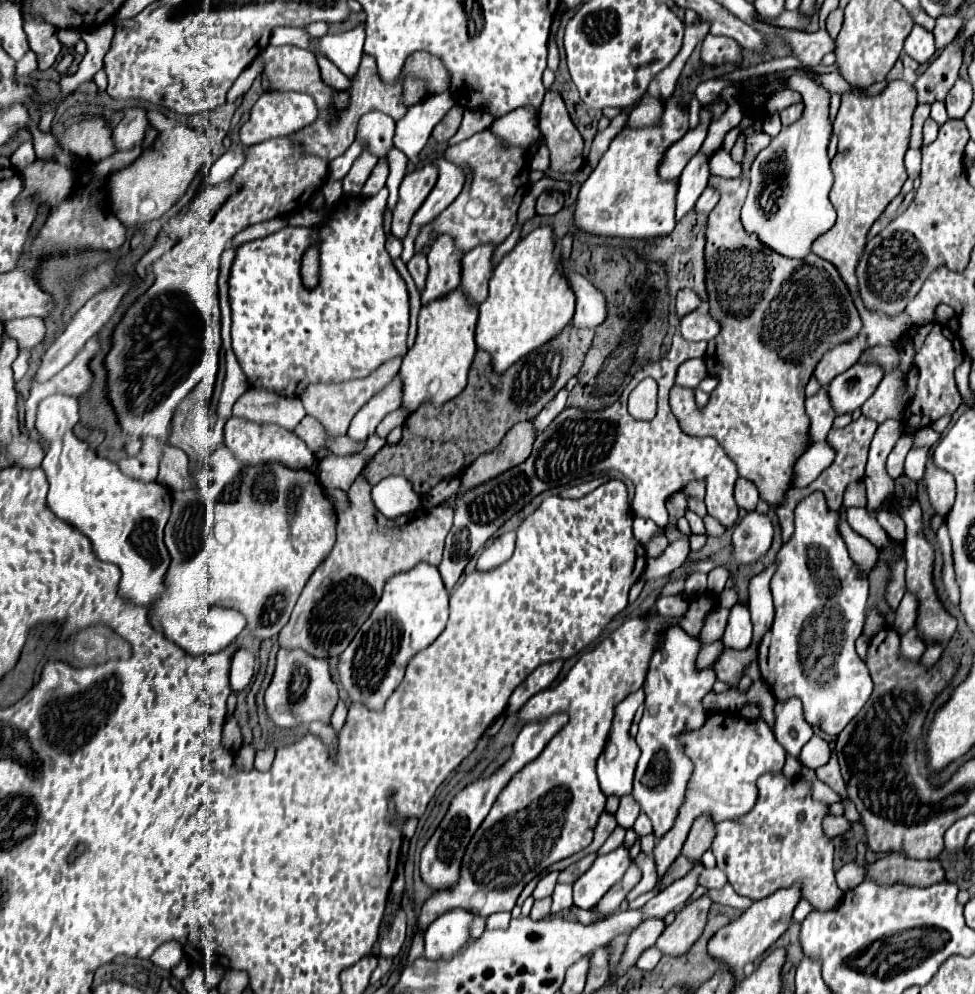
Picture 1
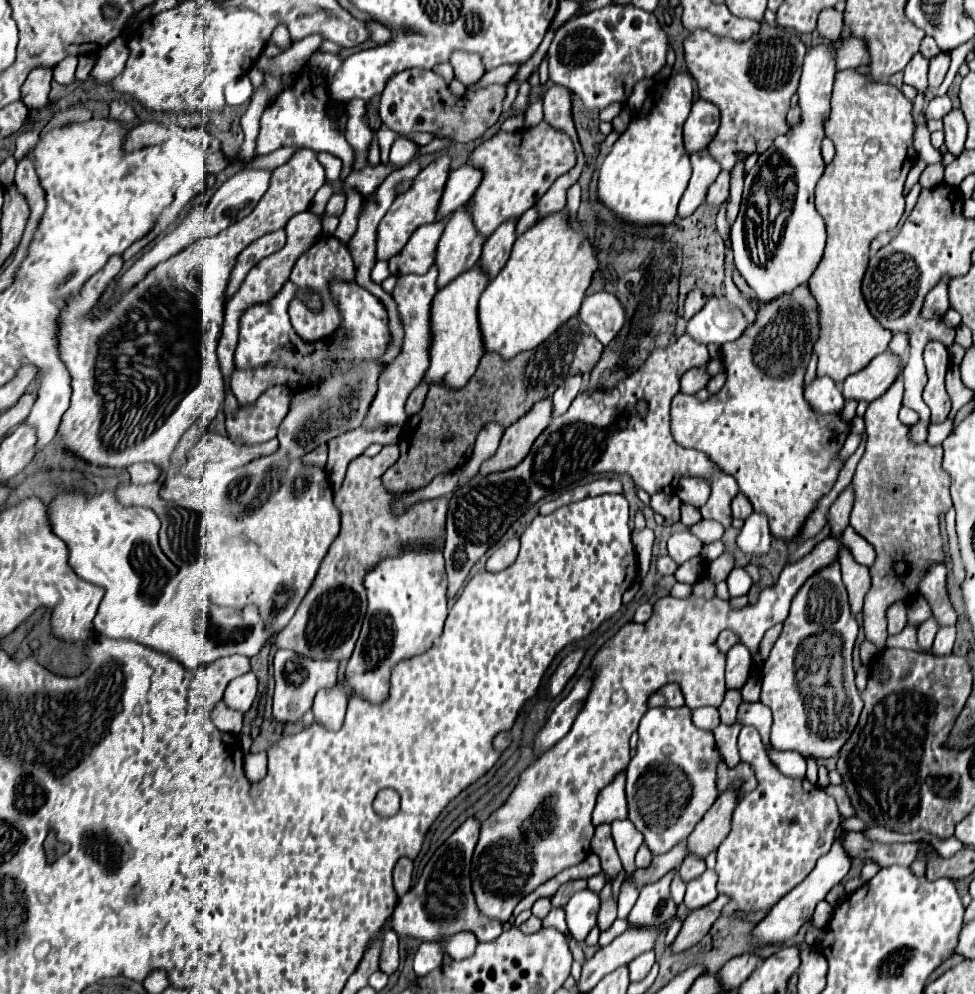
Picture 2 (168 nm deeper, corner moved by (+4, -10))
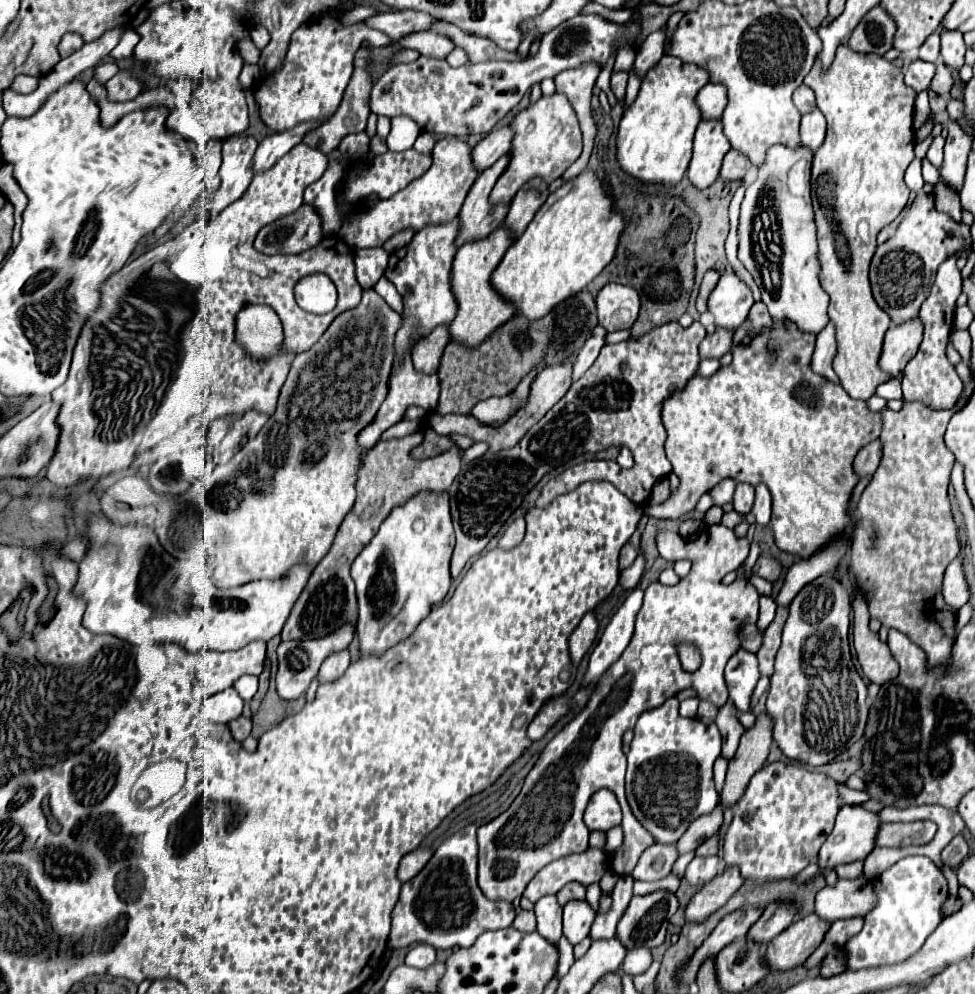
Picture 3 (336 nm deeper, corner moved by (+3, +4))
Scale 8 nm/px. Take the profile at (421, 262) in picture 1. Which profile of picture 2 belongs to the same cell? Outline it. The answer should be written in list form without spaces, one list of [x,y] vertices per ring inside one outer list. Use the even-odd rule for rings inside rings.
[[[433,266],[427,274],[419,276],[419,274],[407,274],[407,276],[399,276],[397,278],[397,286],[393,290],[393,296],[399,304],[399,312],[405,324],[405,342],[403,342],[403,350],[401,356],[397,356],[395,362],[389,364],[389,372],[383,372],[379,378],[379,390],[363,418],[363,428],[367,430],[377,430],[381,426],[391,426],[391,424],[405,424],[407,416],[405,416],[405,400],[411,394],[411,388],[419,386],[421,376],[425,374],[425,364],[429,364],[425,360],[425,340],[429,340],[429,300],[433,300],[435,292],[437,292],[437,268]]]

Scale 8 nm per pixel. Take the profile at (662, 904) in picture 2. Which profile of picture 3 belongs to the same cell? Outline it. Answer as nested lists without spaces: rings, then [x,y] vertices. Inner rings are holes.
[[[654,892],[650,896],[632,898],[618,922],[616,938],[626,950],[638,946],[654,948],[664,942],[668,920],[678,908],[678,900],[670,892]]]

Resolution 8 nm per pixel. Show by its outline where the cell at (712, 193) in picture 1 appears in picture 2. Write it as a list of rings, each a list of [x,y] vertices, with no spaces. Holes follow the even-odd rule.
[[[721,172],[721,174],[717,176],[717,180],[709,186],[705,204],[709,204],[709,206],[719,206],[721,202],[727,200],[727,196],[729,196],[729,172]]]

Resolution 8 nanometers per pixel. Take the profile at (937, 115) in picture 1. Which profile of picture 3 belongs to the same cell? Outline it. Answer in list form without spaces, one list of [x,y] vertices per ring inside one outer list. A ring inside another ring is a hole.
[[[936,136],[930,150],[928,150],[928,154],[926,154],[926,160],[936,168],[940,168],[940,164],[942,164],[942,148],[944,148],[944,138]]]

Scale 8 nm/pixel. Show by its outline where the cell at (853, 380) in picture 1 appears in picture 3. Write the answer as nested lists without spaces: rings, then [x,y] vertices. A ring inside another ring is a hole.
[[[912,318],[904,324],[890,326],[884,338],[884,348],[880,358],[882,370],[888,370],[888,374],[898,376],[918,352],[922,334],[924,334],[924,326],[920,318]]]

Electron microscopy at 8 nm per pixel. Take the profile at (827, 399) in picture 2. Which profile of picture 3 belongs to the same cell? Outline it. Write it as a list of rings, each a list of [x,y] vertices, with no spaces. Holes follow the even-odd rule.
[[[828,322],[828,326],[818,334],[816,350],[812,356],[812,370],[830,382],[838,384],[838,376],[832,370],[832,360],[836,356],[836,336],[834,336],[834,322]]]

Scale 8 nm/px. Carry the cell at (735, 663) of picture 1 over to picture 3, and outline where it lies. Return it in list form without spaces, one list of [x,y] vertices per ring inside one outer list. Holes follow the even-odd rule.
[[[728,700],[728,702],[720,708],[720,712],[718,712],[718,716],[716,716],[716,726],[718,726],[720,734],[722,734],[722,756],[724,756],[726,760],[730,760],[730,758],[736,754],[740,736],[744,734],[744,728],[742,728],[742,724],[738,722],[736,712],[738,712],[738,710],[734,710],[734,704]]]

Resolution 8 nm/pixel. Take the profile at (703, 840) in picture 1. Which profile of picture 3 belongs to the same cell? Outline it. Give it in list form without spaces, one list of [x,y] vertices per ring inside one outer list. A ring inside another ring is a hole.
[[[768,714],[758,716],[756,724],[742,734],[740,748],[728,764],[726,784],[722,792],[722,806],[734,806],[746,790],[746,782],[762,768],[772,744],[774,722]]]

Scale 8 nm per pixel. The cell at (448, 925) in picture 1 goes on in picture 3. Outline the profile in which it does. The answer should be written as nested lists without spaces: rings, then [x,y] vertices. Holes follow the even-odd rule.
[[[414,946],[408,956],[406,956],[406,964],[408,966],[414,966],[414,968],[428,968],[432,966],[436,960],[436,950],[432,946]]]

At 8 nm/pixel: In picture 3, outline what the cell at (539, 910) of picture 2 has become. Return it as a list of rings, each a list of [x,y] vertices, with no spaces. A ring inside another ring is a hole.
[[[544,896],[534,904],[536,914],[536,930],[550,944],[558,946],[562,936],[562,906],[558,906],[556,896]]]

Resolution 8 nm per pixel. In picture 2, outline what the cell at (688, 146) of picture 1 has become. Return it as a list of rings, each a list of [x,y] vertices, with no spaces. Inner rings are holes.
[[[697,100],[685,122],[685,152],[697,154],[707,148],[719,130],[719,112],[715,104]]]

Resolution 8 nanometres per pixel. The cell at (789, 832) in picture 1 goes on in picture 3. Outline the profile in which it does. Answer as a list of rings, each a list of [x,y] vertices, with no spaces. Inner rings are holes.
[[[784,762],[768,764],[766,768],[758,770],[752,776],[744,796],[734,806],[734,820],[726,832],[722,848],[724,862],[726,866],[738,866],[746,880],[766,882],[766,880],[794,878],[810,864],[810,858],[818,856],[822,842],[826,842],[834,826],[838,808],[840,808],[840,794],[836,782],[830,776],[808,772],[800,766]]]

